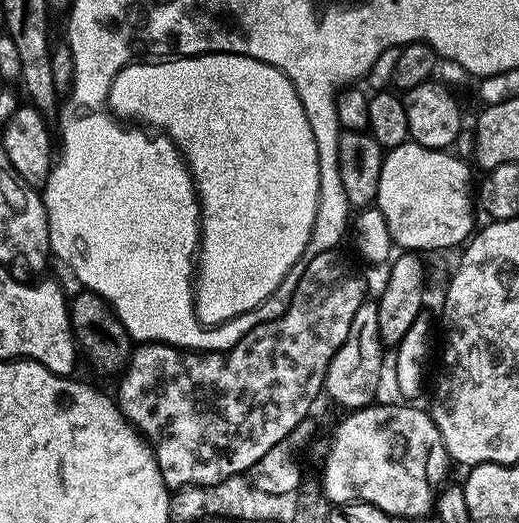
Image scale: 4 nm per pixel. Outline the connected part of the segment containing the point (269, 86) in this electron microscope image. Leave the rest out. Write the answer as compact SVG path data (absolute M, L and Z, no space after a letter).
M192 54L189 56L174 56L169 60L150 60L154 62L138 62L131 61L129 66L125 66L116 76L116 80L112 80L112 88L110 89L109 107L111 114L119 119L135 118L135 123L145 124L147 127L153 128L158 132L165 132L170 139L173 140L175 146L181 152L186 164L190 168L190 174L194 177L196 189L198 192L198 200L202 207L202 236L200 239L200 257L196 262L196 301L194 303L194 311L196 316L202 321L203 326L217 328L224 325L228 320L244 316L248 312L252 312L257 306L262 306L264 300L271 298L276 292L276 288L280 288L280 284L285 282L288 272L294 266L299 265L303 261L306 249L308 248L308 240L312 236L312 224L316 220L316 204L318 203L318 193L320 192L320 164L318 163L318 153L316 152L316 136L312 136L312 124L308 124L308 116L304 116L304 104L300 104L300 96L296 96L296 88L288 80L288 76L284 76L276 68L272 68L268 64L264 64L255 58L249 58L243 54Z

